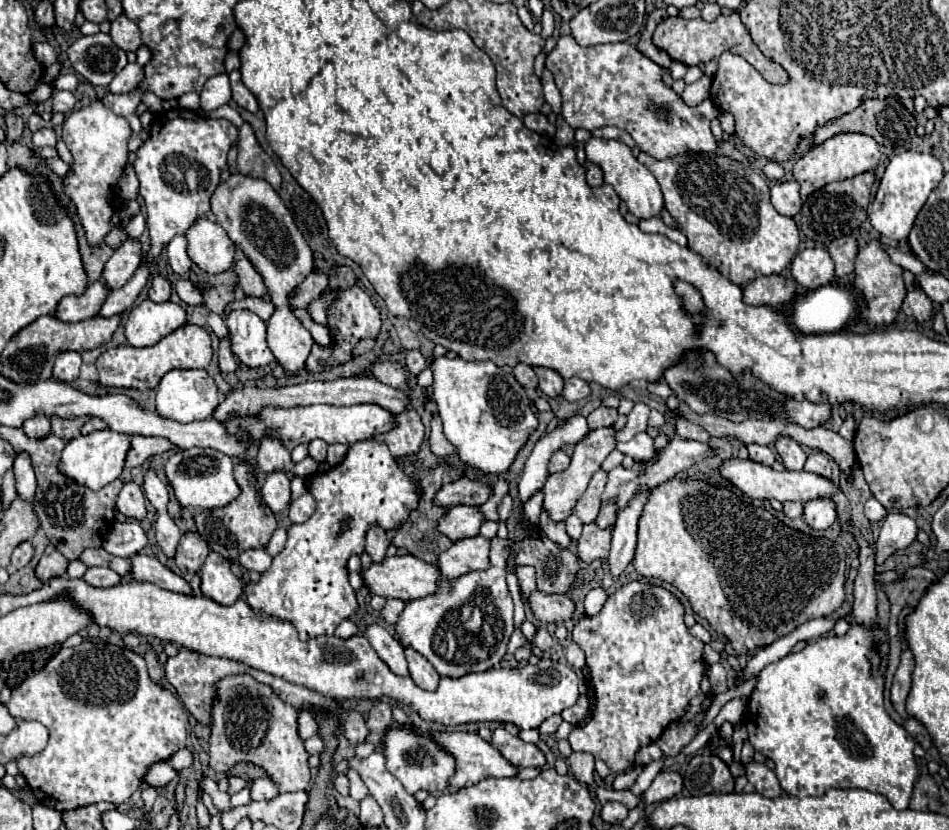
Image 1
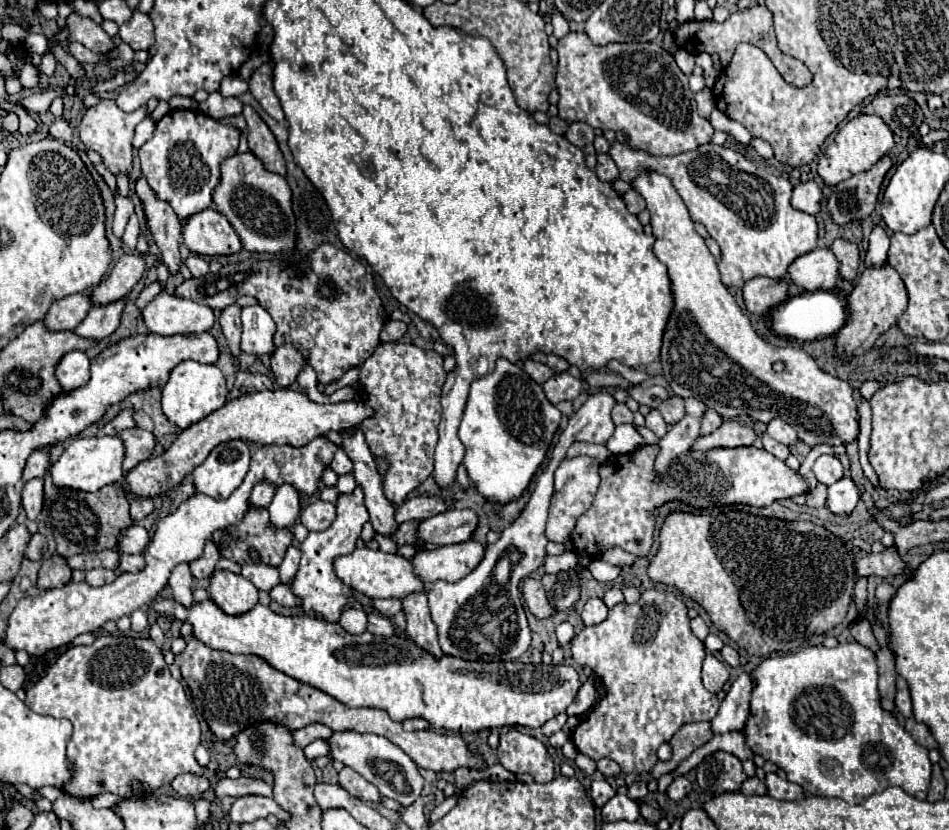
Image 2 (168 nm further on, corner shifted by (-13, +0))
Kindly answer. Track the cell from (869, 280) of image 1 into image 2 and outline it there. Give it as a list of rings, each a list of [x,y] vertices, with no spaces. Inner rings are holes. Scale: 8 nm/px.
[[[883,264],[877,268],[865,268],[859,284],[849,294],[847,300],[849,300],[847,304],[849,304],[851,316],[849,316],[849,322],[843,326],[843,330],[839,330],[837,334],[837,350],[845,352],[847,356],[857,356],[857,354],[867,352],[881,334],[885,334],[889,328],[897,324],[897,320],[901,318],[909,302],[907,288],[899,272],[891,264]]]

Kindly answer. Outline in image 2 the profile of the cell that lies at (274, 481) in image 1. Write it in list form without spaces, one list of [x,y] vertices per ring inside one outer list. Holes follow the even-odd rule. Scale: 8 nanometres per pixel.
[[[281,484],[267,510],[271,514],[271,524],[273,526],[291,528],[297,522],[299,512],[301,512],[299,492],[291,484]]]

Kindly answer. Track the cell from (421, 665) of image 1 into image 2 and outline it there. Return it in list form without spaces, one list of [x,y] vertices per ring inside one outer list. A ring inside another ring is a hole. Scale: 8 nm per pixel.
[[[425,592],[409,594],[407,598],[403,598],[403,610],[407,616],[407,636],[415,642],[415,646],[429,652],[435,660],[439,660],[443,652],[437,642],[435,624],[431,622]]]

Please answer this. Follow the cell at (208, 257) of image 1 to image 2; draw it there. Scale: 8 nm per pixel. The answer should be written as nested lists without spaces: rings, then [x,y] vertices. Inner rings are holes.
[[[213,208],[193,214],[183,224],[183,240],[199,256],[231,256],[243,248],[233,226]]]

